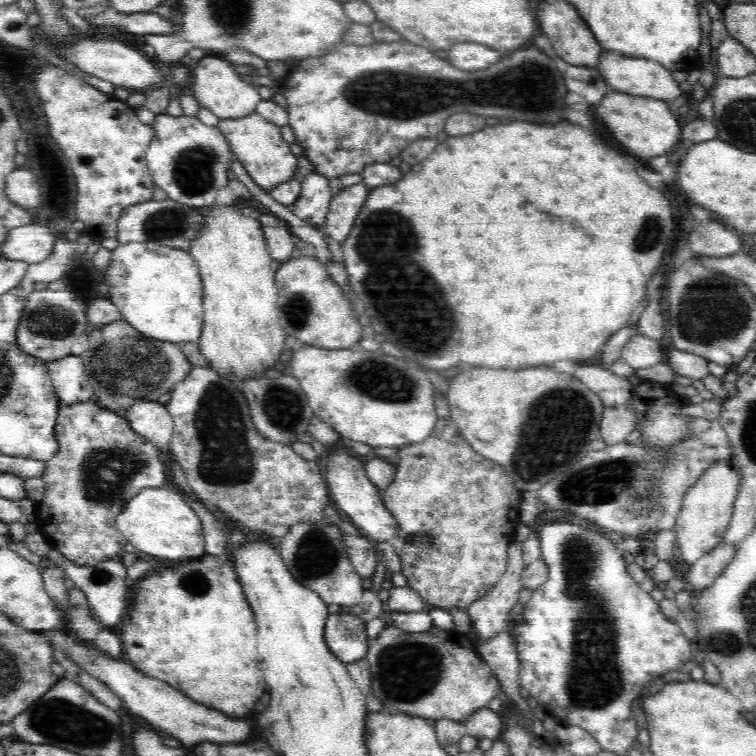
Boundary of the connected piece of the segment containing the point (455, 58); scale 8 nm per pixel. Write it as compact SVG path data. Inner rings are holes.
M474 42L456 44L448 50L448 56L446 56L446 60L460 70L482 70L498 62L498 58L500 58L498 50L478 46Z

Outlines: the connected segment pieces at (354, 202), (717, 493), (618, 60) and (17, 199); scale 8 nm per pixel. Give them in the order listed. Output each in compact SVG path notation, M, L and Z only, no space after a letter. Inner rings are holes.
M362 182L338 191L329 202L329 211L325 222L325 236L341 244L350 234L359 212L369 193Z
M715 462L686 492L674 526L676 546L686 563L694 564L701 556L708 554L716 545L723 542L723 536L733 515L740 482L740 471L732 462Z
M604 50L600 54L600 58L598 58L598 66L595 68L598 69L598 73L602 75L604 81L610 84L610 88L614 91L632 94L634 96L657 98L666 102L672 102L676 98L682 100L684 96L680 85L672 77L672 72L665 66L652 60L634 58L634 56L630 58L629 56L623 56L619 52L605 52Z
M14 169L5 180L4 191L10 201L24 209L32 211L41 202L37 177L28 169Z

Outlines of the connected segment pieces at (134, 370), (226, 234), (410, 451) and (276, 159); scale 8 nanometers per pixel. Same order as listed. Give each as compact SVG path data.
M124 320L112 322L100 329L94 329L89 337L89 350L79 356L85 364L85 376L94 390L93 394L98 396L99 404L102 408L110 409L111 411L122 408L128 410L138 400L147 400L148 402L160 400L164 394L174 390L174 385L184 380L193 368L193 365L190 364L182 350L180 350L180 344L164 342L163 340L146 336Z
M212 205L208 207L207 217L201 226L201 229L193 236L191 245L187 248L187 251L192 255L194 262L198 265L199 273L202 278L201 284L203 285L203 310L205 311L203 317L203 328L201 336L198 340L201 354L209 361L209 367L212 370L222 374L222 376L228 376L228 378L240 383L247 378L264 377L264 373L269 368L272 368L274 364L278 363L280 356L283 354L284 342L286 342L286 332L266 332L266 330L274 330L274 328L280 328L277 316L277 298L278 290L275 286L274 276L274 260L267 251L267 244L265 241L264 231L262 231L262 223L258 221L255 214L246 215L246 212L240 210L236 205Z
M450 418L438 419L435 430L426 440L399 447L393 462L394 480L380 495L398 521L398 533L391 543L400 557L406 587L415 590L430 608L467 609L496 586L507 568L508 546L514 542L516 528L521 523L518 510L522 492L515 487L503 466L484 458L468 444Z
M256 112L248 114L248 116L242 116L242 118L220 120L217 126L231 146L231 151L236 155L238 162L244 166L250 178L262 190L269 193L276 184L288 182L288 180L294 178L294 174L296 174L294 170L296 170L299 162L290 151L289 144L282 139L279 126Z

